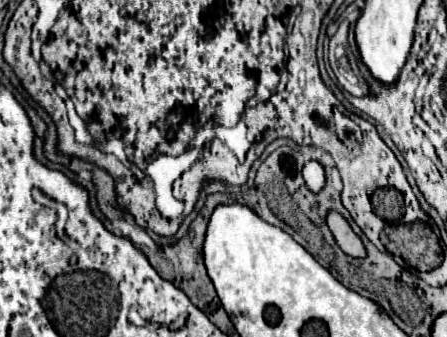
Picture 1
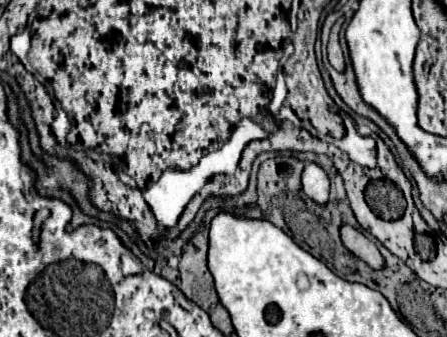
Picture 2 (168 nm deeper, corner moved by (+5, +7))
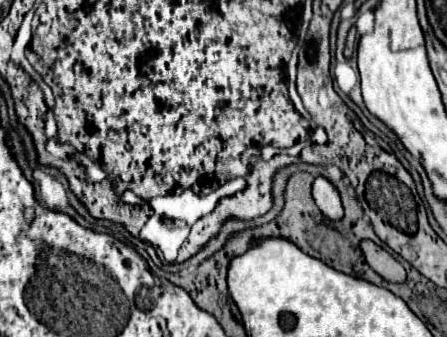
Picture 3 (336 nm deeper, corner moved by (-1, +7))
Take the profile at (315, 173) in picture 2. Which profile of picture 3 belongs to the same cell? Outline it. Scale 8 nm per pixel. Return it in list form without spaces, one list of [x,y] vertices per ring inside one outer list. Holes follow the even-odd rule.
[[[317,177],[313,183],[313,199],[319,207],[319,211],[331,219],[331,221],[339,221],[343,219],[343,207],[341,207],[341,199],[337,189],[333,187],[331,181],[327,181],[325,177]]]

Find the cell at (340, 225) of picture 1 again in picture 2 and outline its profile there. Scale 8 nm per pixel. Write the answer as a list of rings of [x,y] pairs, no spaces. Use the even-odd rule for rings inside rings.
[[[341,225],[339,229],[339,235],[341,235],[341,241],[343,245],[359,259],[363,259],[369,267],[373,269],[381,269],[383,267],[383,257],[379,253],[379,249],[363,235],[359,233],[357,229],[353,229],[351,225]]]

